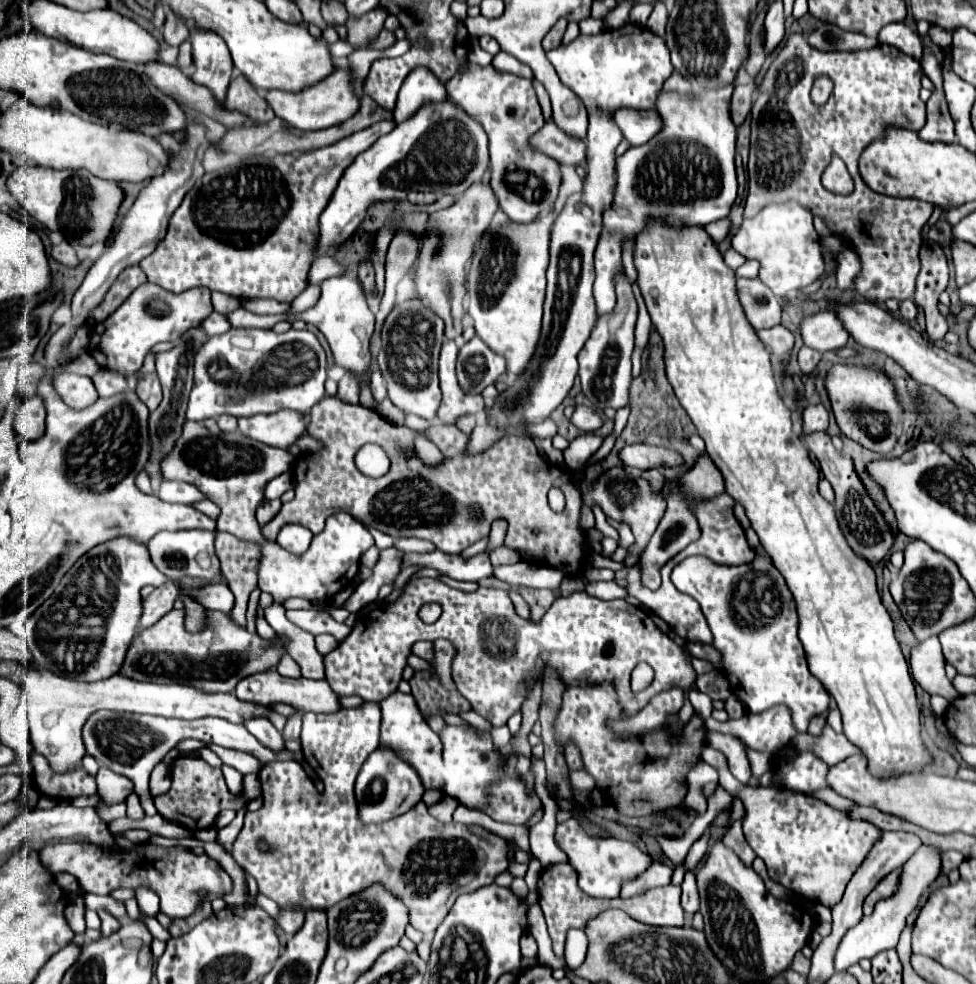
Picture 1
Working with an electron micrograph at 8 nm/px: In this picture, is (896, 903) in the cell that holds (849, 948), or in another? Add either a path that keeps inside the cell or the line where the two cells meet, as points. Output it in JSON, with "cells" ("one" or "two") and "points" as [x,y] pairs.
{"cells":"one","points":[[874,925]]}

